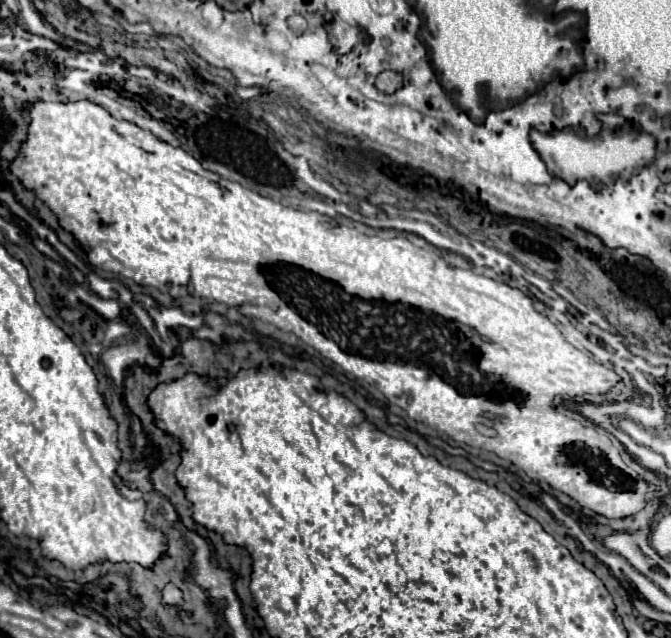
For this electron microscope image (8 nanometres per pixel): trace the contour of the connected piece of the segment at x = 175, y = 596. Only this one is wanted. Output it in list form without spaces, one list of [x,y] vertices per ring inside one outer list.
[[[168,583],[168,585],[164,587],[164,591],[162,591],[162,603],[164,603],[164,605],[176,605],[176,607],[180,607],[180,605],[184,603],[180,589],[174,587],[172,583]]]

